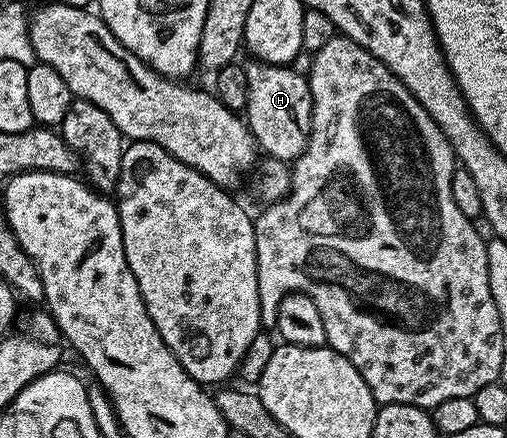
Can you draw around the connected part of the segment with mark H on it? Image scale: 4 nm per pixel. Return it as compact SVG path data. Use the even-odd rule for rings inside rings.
M249 61L244 66L247 81L246 121L256 137L256 145L267 157L289 164L308 146L312 131L312 93L307 77L291 65L272 66L268 62Z

